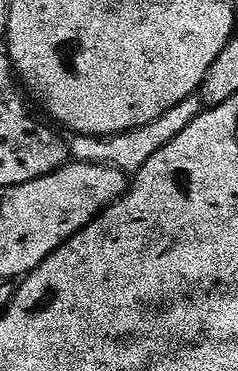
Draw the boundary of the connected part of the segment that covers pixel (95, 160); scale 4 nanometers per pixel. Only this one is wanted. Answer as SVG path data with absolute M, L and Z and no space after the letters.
M194 95L183 99L183 103L175 103L167 115L155 119L155 123L147 123L147 127L132 129L126 133L119 133L114 137L82 137L74 136L71 141L71 157L74 162L91 165L110 165L120 173L135 175L157 151L163 151L187 123L195 123L197 116L203 112L200 96Z

